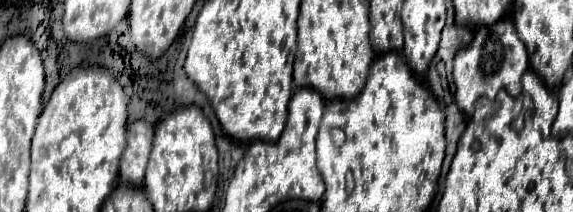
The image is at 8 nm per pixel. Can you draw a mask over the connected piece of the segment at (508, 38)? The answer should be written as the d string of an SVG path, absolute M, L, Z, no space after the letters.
M500 20L492 26L482 26L476 30L476 36L470 46L462 48L454 58L454 82L456 82L456 104L466 114L474 114L474 102L480 96L506 90L512 96L518 96L518 86L522 74L528 70L528 54L524 42L518 38L514 24L510 20Z

